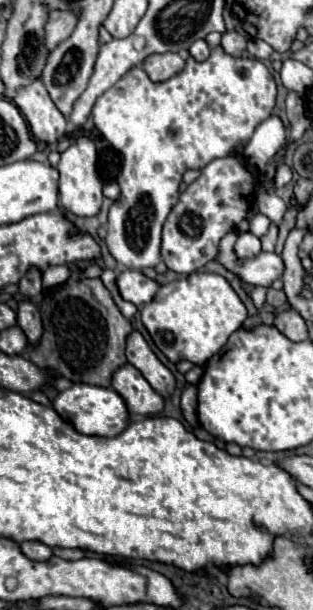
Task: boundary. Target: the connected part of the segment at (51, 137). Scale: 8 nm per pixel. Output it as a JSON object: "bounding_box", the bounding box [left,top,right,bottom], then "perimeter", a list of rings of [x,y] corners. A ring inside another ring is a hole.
{"bounding_box":[17,80,67,146],"perimeter":[[[41,80],[17,92],[17,108],[25,116],[33,138],[45,146],[55,146],[67,132],[67,120],[51,102]]]}

